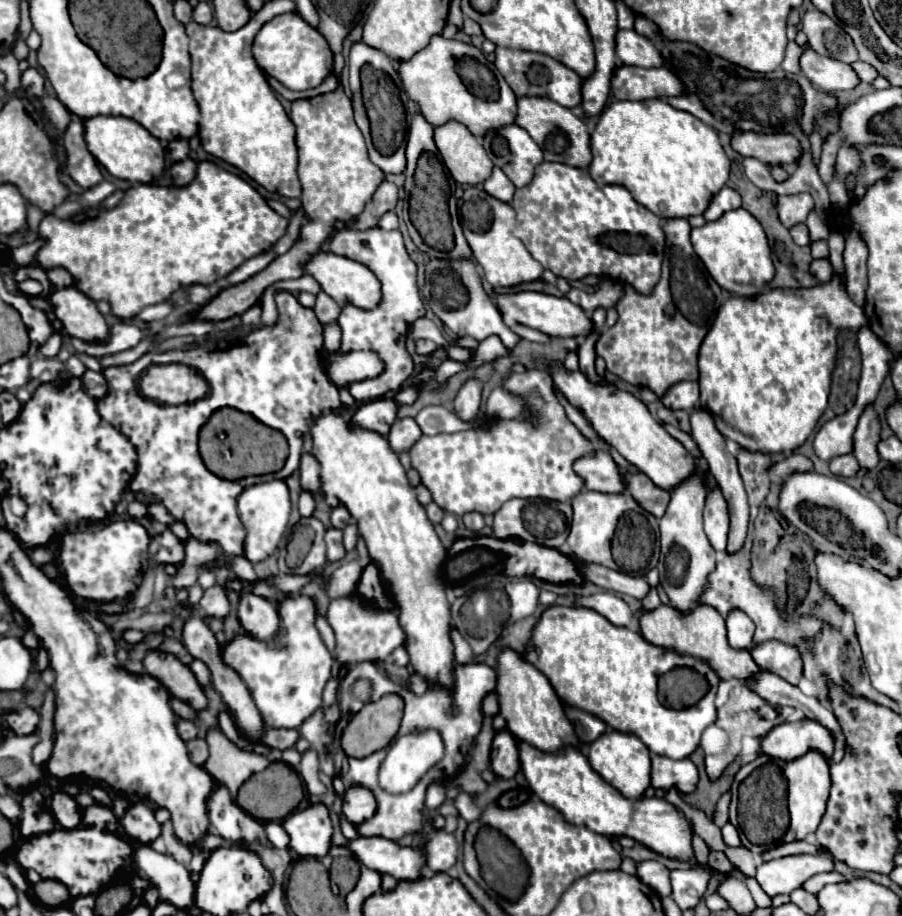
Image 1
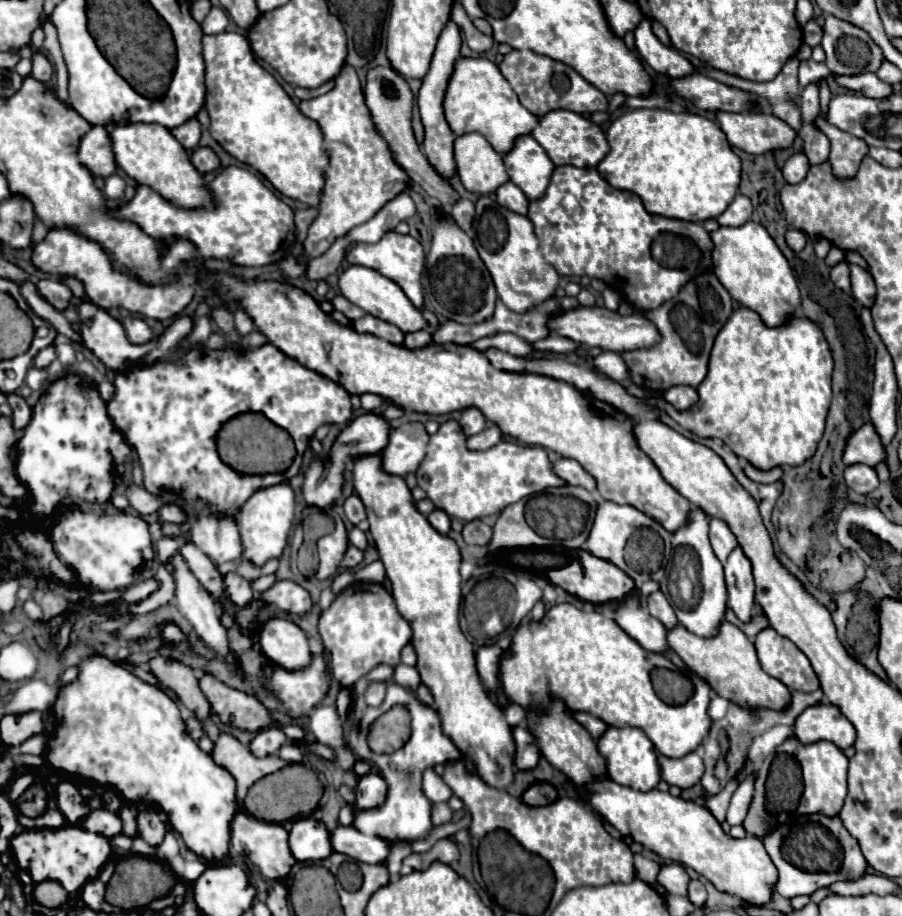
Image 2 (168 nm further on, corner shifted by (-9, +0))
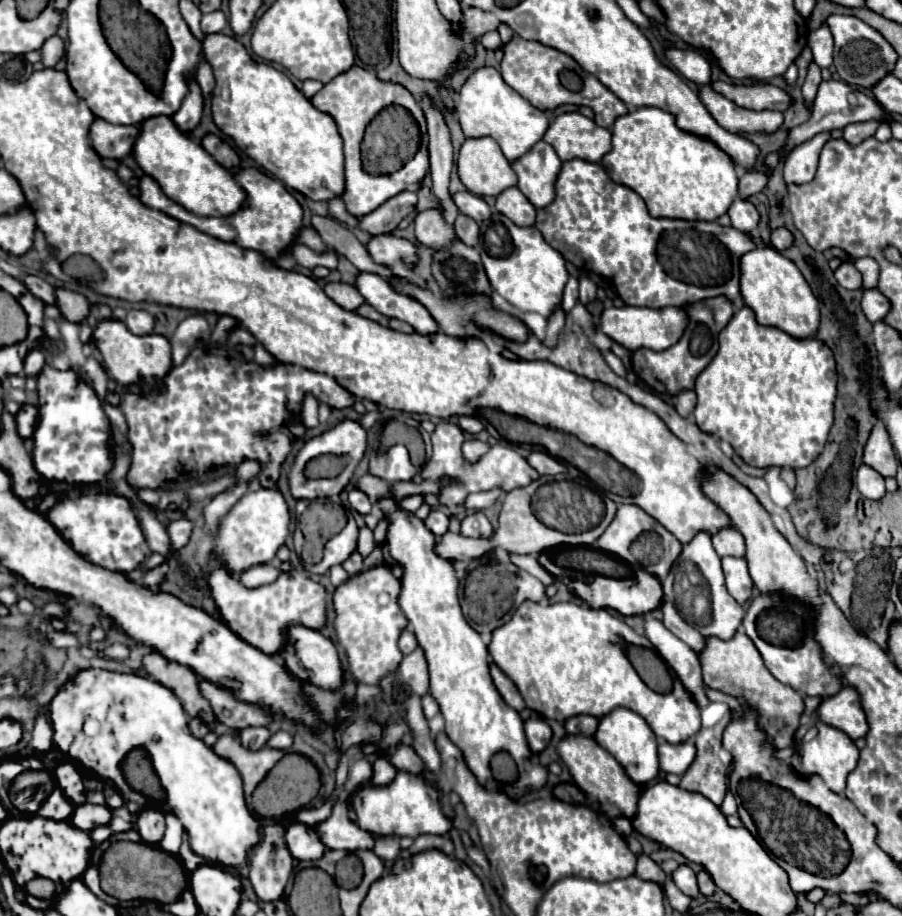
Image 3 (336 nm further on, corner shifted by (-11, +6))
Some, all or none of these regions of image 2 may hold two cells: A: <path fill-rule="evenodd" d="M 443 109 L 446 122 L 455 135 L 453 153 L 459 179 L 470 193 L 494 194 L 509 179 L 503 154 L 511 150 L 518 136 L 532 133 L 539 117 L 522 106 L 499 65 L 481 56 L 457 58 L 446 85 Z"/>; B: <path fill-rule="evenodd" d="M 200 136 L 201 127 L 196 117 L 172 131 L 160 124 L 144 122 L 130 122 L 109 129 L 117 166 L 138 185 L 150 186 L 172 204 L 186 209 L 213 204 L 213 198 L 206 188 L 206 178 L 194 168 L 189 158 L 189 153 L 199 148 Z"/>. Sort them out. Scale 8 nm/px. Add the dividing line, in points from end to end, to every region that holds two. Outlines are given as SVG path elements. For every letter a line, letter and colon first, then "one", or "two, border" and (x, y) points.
A: two, border (455, 136), (477, 131), (502, 155)
B: two, border (172, 131), (173, 137), (188, 153)

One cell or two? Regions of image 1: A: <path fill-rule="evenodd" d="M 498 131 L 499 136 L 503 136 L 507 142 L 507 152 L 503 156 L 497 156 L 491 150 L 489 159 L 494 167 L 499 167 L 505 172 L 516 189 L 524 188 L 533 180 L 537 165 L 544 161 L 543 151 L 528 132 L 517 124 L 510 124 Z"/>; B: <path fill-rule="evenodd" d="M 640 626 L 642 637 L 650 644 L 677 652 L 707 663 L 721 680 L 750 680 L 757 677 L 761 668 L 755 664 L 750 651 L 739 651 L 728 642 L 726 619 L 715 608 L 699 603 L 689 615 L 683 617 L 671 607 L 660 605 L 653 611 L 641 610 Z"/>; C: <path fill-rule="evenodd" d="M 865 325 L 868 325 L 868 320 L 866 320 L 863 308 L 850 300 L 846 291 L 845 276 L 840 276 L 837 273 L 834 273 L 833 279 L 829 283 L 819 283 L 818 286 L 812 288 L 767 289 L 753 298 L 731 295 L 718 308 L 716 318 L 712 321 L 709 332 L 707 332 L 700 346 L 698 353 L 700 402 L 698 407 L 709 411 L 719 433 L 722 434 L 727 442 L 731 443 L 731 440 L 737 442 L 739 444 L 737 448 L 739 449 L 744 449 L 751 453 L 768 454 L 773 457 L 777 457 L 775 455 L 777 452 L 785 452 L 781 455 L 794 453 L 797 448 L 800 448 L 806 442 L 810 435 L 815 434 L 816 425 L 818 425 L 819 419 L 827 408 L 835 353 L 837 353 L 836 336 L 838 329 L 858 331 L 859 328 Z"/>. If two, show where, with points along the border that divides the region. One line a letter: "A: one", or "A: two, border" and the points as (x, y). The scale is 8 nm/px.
A: one
B: one
C: one

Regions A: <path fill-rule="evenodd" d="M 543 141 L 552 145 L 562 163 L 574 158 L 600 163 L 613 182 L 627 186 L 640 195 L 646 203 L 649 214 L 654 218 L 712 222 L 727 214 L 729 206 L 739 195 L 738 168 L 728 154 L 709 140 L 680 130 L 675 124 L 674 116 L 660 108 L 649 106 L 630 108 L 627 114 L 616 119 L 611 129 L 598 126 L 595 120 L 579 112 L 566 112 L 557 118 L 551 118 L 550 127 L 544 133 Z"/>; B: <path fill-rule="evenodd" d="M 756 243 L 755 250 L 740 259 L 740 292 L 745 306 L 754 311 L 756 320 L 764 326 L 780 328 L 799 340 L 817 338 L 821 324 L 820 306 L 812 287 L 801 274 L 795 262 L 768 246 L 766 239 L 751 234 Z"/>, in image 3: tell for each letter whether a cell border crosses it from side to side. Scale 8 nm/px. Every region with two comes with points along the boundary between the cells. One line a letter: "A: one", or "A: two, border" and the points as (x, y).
A: two, border (611, 129), (611, 147), (599, 162)
B: one

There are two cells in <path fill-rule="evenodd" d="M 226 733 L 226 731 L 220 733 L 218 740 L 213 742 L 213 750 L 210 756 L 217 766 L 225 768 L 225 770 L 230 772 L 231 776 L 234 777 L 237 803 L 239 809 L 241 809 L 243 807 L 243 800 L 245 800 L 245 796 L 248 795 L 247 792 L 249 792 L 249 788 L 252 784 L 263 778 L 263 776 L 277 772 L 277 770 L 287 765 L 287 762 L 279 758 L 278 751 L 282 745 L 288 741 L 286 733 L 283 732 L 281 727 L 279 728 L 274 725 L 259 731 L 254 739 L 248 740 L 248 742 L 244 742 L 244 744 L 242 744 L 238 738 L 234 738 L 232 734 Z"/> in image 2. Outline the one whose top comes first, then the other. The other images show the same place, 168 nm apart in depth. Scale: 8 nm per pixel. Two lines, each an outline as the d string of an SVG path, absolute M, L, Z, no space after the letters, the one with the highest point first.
M272 725L265 728L255 736L254 739L248 740L248 745L252 754L258 757L277 755L283 744L287 743L286 733L281 727Z
M226 731L220 733L218 740L213 742L210 756L217 766L225 768L234 777L237 803L241 809L250 786L263 776L284 768L287 762L279 758L278 754L264 757L254 756L248 743L242 744L238 738L226 733Z

